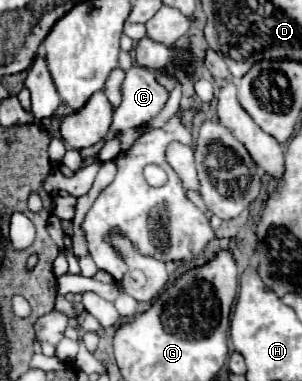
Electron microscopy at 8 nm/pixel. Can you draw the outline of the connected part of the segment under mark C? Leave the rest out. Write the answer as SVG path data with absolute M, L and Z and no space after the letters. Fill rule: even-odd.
M132 66L126 72L126 80L122 84L122 104L114 112L112 126L104 140L110 140L118 132L126 132L148 122L150 118L156 118L164 110L168 98L170 92L156 80L152 70Z

